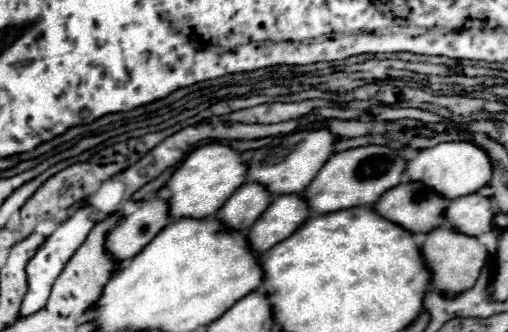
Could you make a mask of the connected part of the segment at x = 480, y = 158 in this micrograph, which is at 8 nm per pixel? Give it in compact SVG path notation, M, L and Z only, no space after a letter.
M450 141L450 143L440 143L430 149L422 149L416 159L408 161L406 169L406 179L408 181L424 181L424 185L436 189L442 197L454 199L462 197L468 193L476 193L484 185L490 183L492 179L492 159L490 155L476 147L470 141Z

